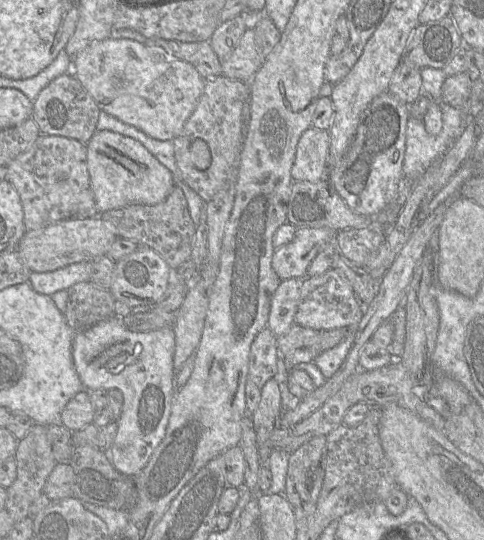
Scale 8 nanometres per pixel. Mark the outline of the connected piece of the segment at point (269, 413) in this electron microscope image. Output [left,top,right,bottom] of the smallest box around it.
[251,379,281,429]

